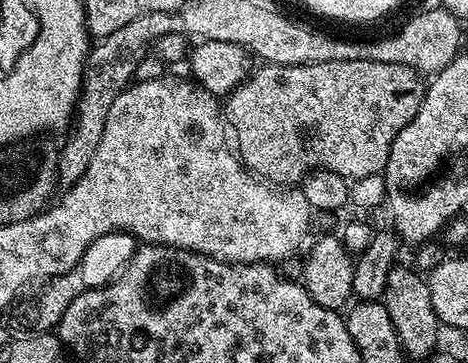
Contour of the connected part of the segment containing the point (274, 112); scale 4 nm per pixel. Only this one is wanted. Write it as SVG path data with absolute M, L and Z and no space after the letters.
M348 59L290 67L261 65L224 100L223 114L235 136L235 150L241 162L254 175L274 185L297 185L310 171L323 170L356 181L384 172L391 141L419 113L426 86L426 80L415 69L383 61Z

